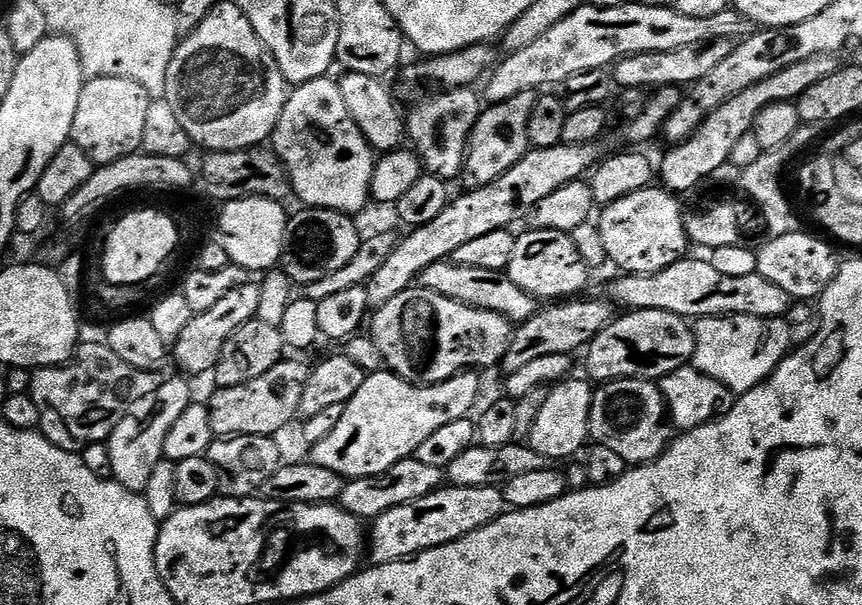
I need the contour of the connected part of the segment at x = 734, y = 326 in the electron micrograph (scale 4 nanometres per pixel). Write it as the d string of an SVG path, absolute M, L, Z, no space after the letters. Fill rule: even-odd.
M701 316L695 321L694 331L696 334L695 365L714 378L718 378L734 394L754 390L754 386L767 380L769 374L784 361L785 356L789 355L792 344L792 335L788 333L788 327L783 318L767 320L753 316Z

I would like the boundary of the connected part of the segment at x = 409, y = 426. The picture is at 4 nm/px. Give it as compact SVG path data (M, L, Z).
M391 370L365 375L362 386L358 386L358 394L354 394L354 398L350 398L344 405L344 413L342 418L338 418L338 426L326 438L322 438L322 442L311 445L311 463L326 466L328 470L334 470L345 478L355 478L382 474L390 470L394 462L415 457L418 446L422 446L422 442L426 442L430 434L447 426L449 422L465 419L471 413L468 411L475 406L476 399L480 396L480 380L475 375L475 371L465 370L441 384L413 382Z

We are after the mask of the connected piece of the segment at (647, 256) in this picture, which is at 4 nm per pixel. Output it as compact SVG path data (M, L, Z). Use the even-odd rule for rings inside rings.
M660 186L643 188L638 194L628 194L626 198L620 198L618 202L607 205L604 212L598 216L598 223L602 230L602 243L606 246L606 254L609 261L620 267L624 274L637 276L638 274L654 274L666 270L666 266L674 266L674 262L685 259L689 255L690 241L688 238L688 226L686 212L680 209L680 204L673 193Z

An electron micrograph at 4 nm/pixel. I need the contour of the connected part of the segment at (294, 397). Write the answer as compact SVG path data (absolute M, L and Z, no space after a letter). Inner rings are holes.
M279 360L266 374L254 378L254 382L242 382L242 386L220 388L207 401L210 426L217 437L271 436L275 437L292 419L297 419L302 396L306 394L309 365L300 360Z

